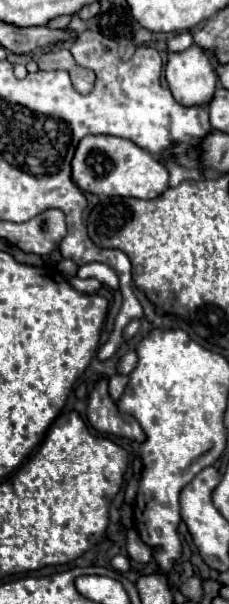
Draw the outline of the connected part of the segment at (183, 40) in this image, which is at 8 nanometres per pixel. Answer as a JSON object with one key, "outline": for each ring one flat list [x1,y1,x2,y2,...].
{"outline":[[180,32,180,34,172,36,172,38,166,42,166,46,168,46,170,52,182,52,182,50,190,48,192,44,194,44,194,40,192,40,192,34,190,34,190,32]]}

